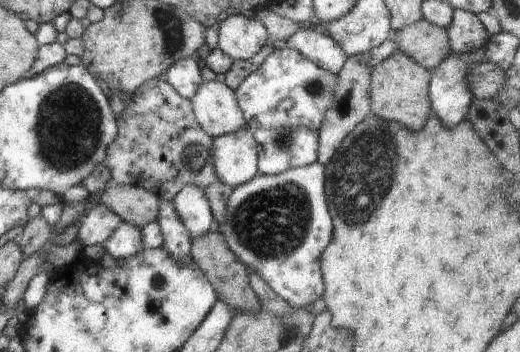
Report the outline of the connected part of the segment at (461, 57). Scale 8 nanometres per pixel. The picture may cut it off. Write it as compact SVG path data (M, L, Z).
M481 52L452 53L430 71L430 103L432 115L438 116L445 126L453 128L466 120L474 96L467 77L472 61L484 60Z

